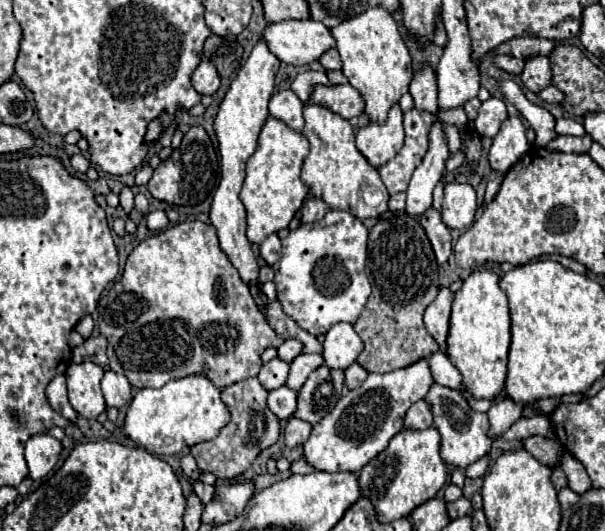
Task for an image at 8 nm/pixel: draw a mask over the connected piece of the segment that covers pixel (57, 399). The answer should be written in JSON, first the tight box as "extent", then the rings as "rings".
{"extent":[46,375,76,423],"rings":[[[56,375],[48,387],[46,387],[46,399],[50,403],[50,407],[54,411],[58,411],[62,417],[70,419],[72,423],[76,423],[76,411],[72,409],[70,401],[68,401],[68,393],[66,393],[66,379],[64,375]]]}

